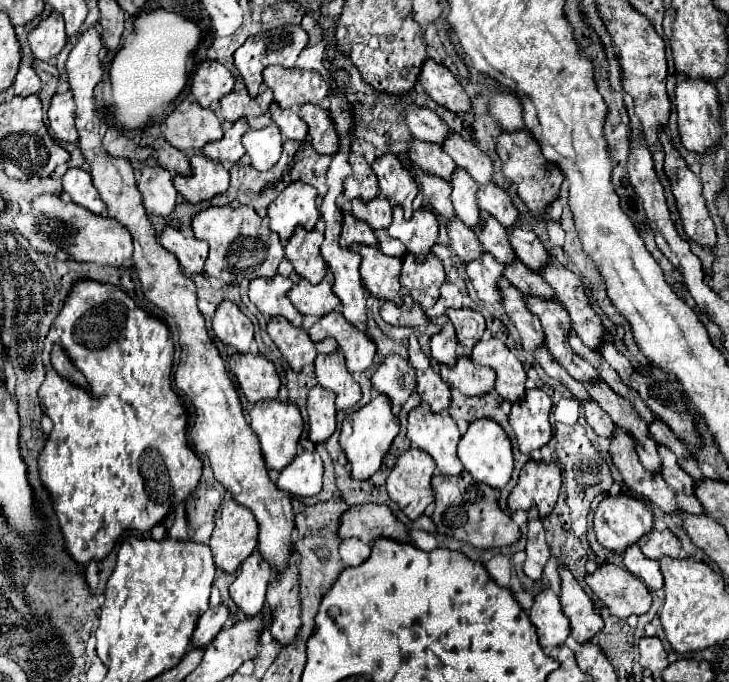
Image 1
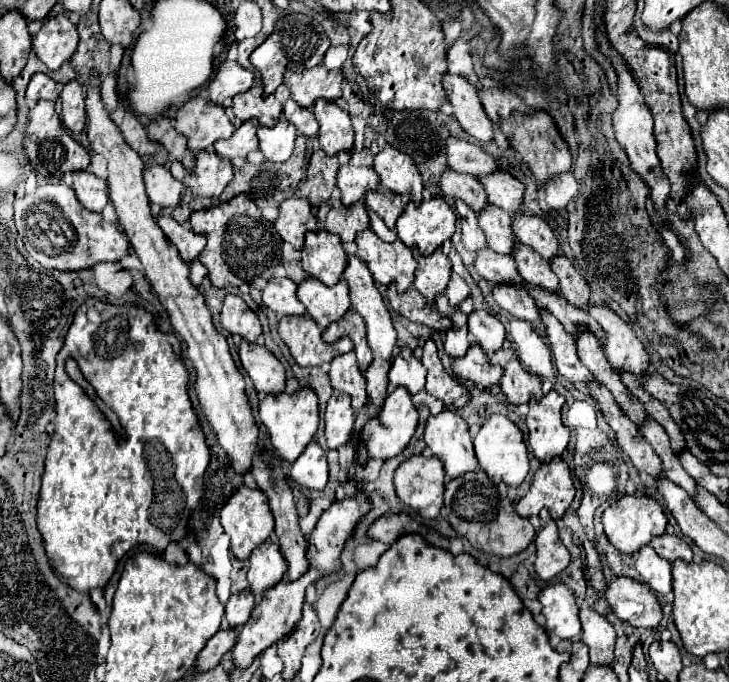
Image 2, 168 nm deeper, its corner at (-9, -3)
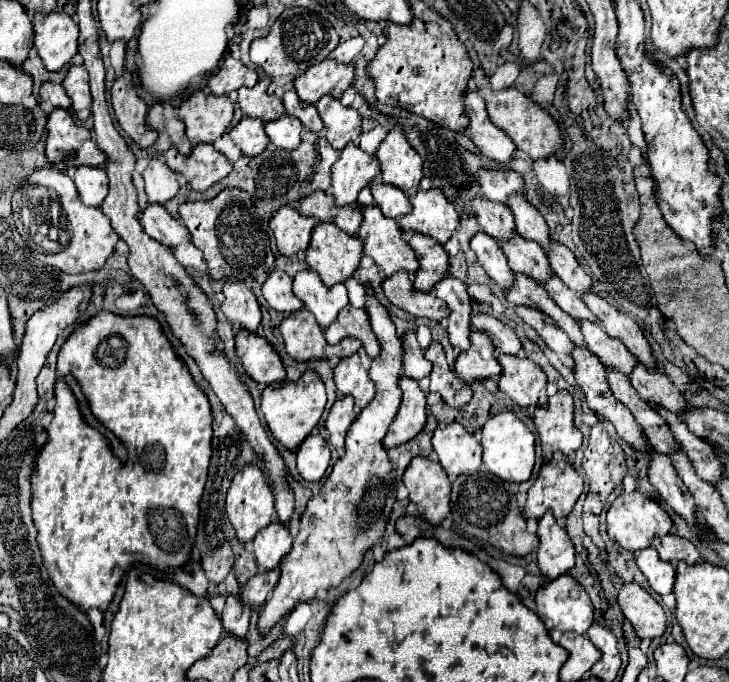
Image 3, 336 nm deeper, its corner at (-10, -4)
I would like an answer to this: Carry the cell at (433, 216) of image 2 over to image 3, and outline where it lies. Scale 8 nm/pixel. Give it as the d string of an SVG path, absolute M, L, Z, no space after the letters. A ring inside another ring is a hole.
M441 188L417 190L411 194L413 210L399 220L403 232L421 232L445 244L459 224L459 212L443 196Z

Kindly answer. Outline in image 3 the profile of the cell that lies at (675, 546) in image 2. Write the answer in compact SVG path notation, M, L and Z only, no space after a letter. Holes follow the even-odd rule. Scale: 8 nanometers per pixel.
M677 534L655 538L653 548L659 552L661 560L671 562L671 564L677 564L681 560L687 564L695 564L699 560L699 550L687 538L681 538Z

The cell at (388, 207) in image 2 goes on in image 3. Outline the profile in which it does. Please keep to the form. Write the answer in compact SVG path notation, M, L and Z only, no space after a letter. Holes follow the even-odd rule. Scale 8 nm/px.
M373 182L371 192L375 198L375 204L381 208L385 218L401 220L407 212L411 212L411 202L403 190L391 188L389 184L383 184L383 182Z

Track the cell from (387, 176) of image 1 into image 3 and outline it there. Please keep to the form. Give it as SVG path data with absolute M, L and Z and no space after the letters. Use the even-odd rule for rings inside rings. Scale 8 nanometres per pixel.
M395 126L377 150L381 164L381 178L385 184L397 186L405 192L419 190L419 180L423 176L421 156L407 142L401 126Z

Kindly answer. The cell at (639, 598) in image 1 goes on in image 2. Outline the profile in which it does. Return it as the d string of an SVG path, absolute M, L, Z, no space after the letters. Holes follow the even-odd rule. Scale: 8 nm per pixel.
M616 577L608 583L606 601L614 615L632 627L654 629L662 621L662 609L650 587L630 577Z

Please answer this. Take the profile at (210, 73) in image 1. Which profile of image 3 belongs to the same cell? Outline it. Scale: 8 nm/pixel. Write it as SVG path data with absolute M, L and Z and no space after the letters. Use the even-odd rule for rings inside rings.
M227 56L219 70L209 76L209 92L215 96L229 94L233 90L239 90L241 86L253 86L257 82L257 72L249 66L245 66L241 60L235 60Z

